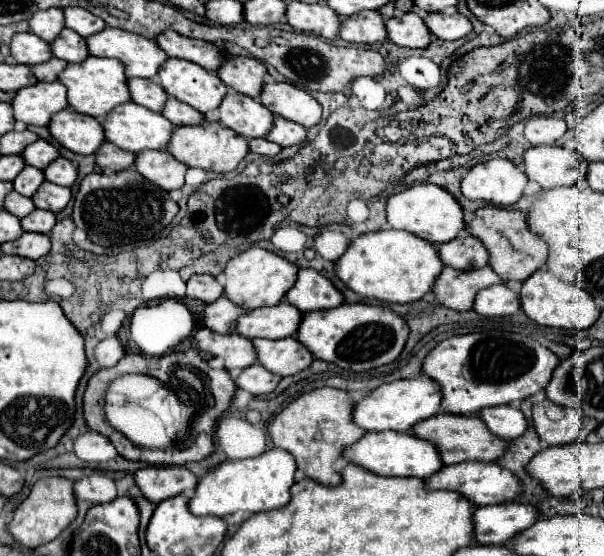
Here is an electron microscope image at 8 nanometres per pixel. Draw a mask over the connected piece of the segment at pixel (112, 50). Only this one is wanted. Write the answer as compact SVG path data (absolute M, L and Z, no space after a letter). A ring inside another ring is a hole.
M104 28L100 34L86 38L92 56L118 58L126 64L128 78L154 80L168 54L146 36L124 32L120 28Z

